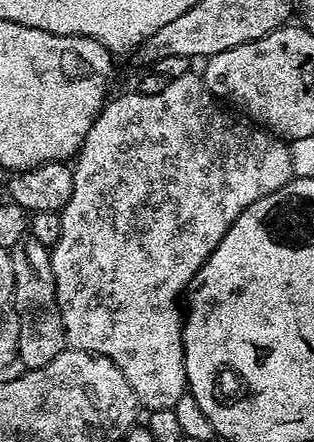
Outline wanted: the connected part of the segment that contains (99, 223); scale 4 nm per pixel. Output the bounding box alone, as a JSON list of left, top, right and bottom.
[49,74,294,410]

